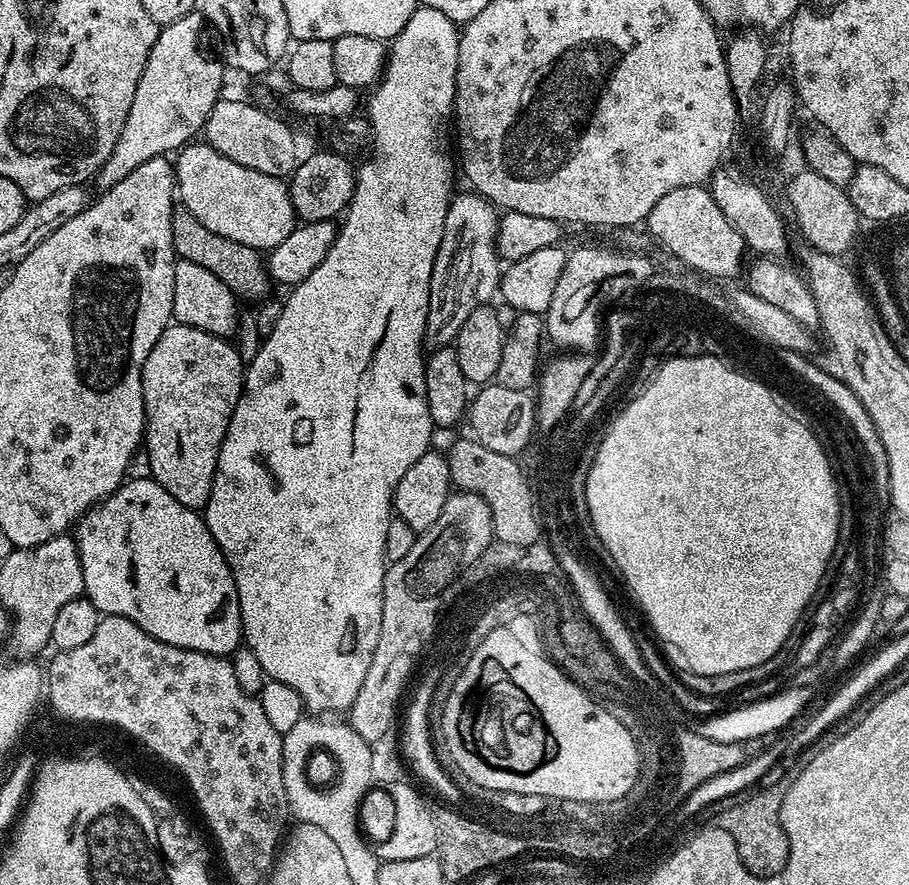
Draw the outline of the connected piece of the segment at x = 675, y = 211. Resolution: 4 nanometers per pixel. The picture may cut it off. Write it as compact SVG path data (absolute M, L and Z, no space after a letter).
M704 184L678 186L678 190L670 190L670 194L665 194L654 205L654 210L650 210L646 227L662 247L669 248L685 264L685 269L708 278L736 276L739 272L741 275L746 255L742 234L727 220Z

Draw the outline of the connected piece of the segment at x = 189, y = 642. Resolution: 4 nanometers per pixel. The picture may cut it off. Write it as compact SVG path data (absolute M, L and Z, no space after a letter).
M151 478L131 480L121 484L119 490L100 501L85 516L81 516L75 525L74 539L76 548L80 551L86 597L90 602L94 602L96 609L104 616L130 618L130 622L134 622L134 626L142 626L142 630L146 630L146 634L158 638L158 642L166 642L170 646L178 646L186 650L209 652L212 656L231 657L233 655L231 652L236 647L241 647L242 644L242 618L238 606L238 590L234 586L234 574L224 560L218 542L214 542L214 534L210 534L208 524L197 509L182 506L182 502L178 502L178 498L170 498L170 494L166 494L166 490L162 490L162 486L156 480Z

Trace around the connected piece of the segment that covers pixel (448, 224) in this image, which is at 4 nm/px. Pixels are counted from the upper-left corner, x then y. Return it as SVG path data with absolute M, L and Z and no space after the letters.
M467 191L461 196L460 193L453 195L448 205L442 242L430 278L430 306L424 338L432 346L451 345L470 310L489 303L500 286L502 261L496 250L497 205L475 191Z

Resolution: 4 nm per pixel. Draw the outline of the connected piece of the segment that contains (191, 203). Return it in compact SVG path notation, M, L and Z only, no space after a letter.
M207 142L185 144L175 157L174 167L179 203L188 208L190 214L194 214L194 218L198 218L202 226L206 226L206 230L214 230L214 234L222 234L222 238L231 238L233 242L242 242L242 246L270 250L278 246L278 242L283 242L286 234L296 229L296 211L290 202L287 183L281 177L240 166L230 158L224 157Z

